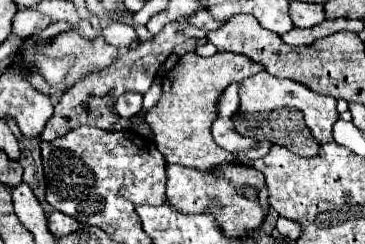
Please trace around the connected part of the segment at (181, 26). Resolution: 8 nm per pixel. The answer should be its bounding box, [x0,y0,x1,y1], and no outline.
[40,20,206,140]

